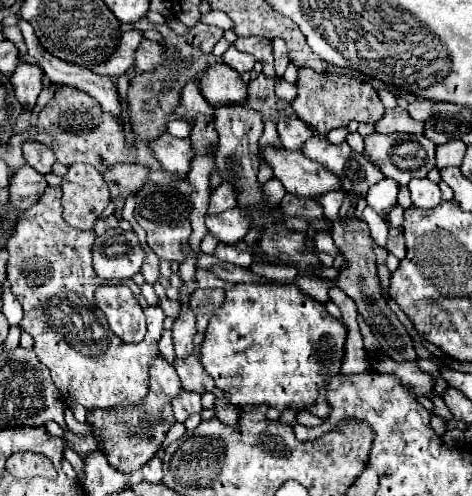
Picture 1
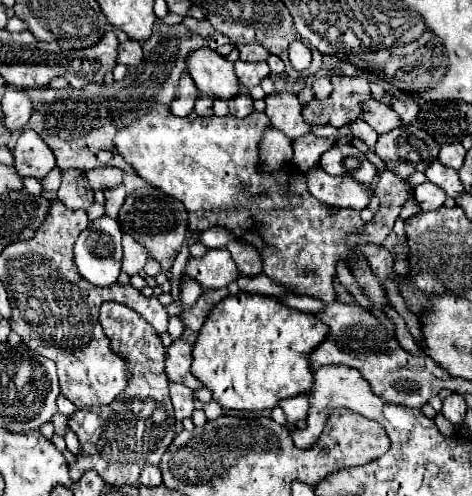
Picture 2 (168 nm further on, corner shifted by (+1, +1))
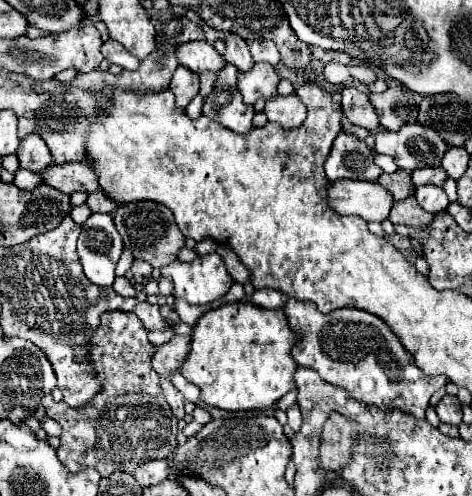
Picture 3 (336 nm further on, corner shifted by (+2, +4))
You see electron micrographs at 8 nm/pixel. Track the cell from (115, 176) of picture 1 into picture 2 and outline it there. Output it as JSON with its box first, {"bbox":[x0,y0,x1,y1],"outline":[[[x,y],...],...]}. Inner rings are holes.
{"bbox":[86,165,124,191],"outline":[[[108,165],[86,171],[86,179],[94,191],[96,189],[100,189],[100,191],[112,189],[112,187],[122,183],[122,177],[124,177],[124,171],[120,171],[116,167],[108,167]]]}

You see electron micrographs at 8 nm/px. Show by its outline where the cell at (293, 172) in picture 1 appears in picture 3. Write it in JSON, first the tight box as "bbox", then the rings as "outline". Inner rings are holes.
{"bbox":[329,180,393,222],"outline":[[[335,180],[329,182],[329,204],[339,214],[355,214],[367,222],[383,222],[393,206],[391,194],[377,182]]]}

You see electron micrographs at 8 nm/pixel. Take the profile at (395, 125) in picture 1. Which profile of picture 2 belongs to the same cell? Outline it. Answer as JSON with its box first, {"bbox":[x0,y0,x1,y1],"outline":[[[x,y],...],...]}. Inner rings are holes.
{"bbox":[362,99,400,133],"outline":[[[368,99],[362,105],[362,119],[376,131],[376,133],[386,133],[392,131],[392,127],[400,127],[400,119],[394,113],[394,109],[382,101]]]}

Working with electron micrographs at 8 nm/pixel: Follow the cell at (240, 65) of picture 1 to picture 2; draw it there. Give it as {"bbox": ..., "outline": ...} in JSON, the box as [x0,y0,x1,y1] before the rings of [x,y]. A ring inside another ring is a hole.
{"bbox":[234,61,270,89],"outline":[[[236,61],[234,63],[234,69],[236,69],[236,75],[238,75],[238,81],[242,87],[250,89],[254,85],[260,85],[260,81],[264,77],[270,75],[270,67],[266,61],[258,61],[258,63],[244,63],[244,61]]]}

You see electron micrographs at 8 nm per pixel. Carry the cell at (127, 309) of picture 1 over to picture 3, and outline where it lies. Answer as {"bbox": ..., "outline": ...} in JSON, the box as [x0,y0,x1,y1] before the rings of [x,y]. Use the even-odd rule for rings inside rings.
{"bbox":[43,310,179,478],"outline":[[[109,310],[101,316],[101,324],[91,338],[91,360],[93,360],[95,372],[99,372],[99,376],[103,378],[103,392],[99,392],[95,400],[91,400],[89,404],[77,410],[67,406],[65,402],[53,402],[51,396],[43,398],[43,408],[47,416],[57,420],[63,428],[57,456],[71,474],[83,468],[95,468],[103,478],[117,470],[131,474],[139,464],[145,464],[147,460],[171,456],[171,452],[177,446],[177,432],[179,432],[177,418],[173,416],[159,388],[159,374],[151,366],[153,354],[155,354],[155,346],[149,342],[143,322],[131,312],[127,314],[121,310]]]}

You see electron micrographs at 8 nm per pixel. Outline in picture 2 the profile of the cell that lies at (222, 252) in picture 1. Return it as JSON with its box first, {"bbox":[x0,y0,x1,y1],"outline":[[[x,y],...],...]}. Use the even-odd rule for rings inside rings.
{"bbox":[176,249,238,289],"outline":[[[208,249],[204,257],[190,257],[186,269],[180,273],[176,287],[184,281],[196,281],[204,289],[222,289],[238,279],[236,265],[224,249]]]}

